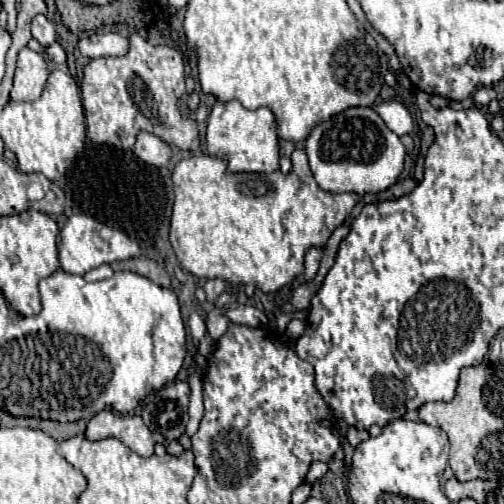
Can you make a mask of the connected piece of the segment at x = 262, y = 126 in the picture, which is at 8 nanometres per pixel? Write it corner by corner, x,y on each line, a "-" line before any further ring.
238,100
216,102
206,128
206,146
210,156
228,162
228,172
272,172
278,170
280,150
274,114
268,108
246,110

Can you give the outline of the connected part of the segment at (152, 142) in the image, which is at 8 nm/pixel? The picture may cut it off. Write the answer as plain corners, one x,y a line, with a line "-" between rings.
138,132
134,154
150,166
166,166
172,160
172,146
150,132

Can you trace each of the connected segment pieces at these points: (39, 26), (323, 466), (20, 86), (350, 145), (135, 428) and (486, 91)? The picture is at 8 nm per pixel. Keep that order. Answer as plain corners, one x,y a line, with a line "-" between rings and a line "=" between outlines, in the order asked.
38,16
32,22
32,36
42,44
42,46
50,46
56,42
56,30
54,24
46,18
46,16
=
314,462
314,464
310,466
308,474
306,474
306,482
308,482
308,484
314,484
318,478
322,478
322,476
326,474
326,470
328,470
328,464
326,464
326,462
=
22,48
16,62
14,74
14,88
10,98
16,102
34,102
46,84
48,78
48,64
46,58
30,48
=
348,108
328,122
318,124
308,140
306,154
312,174
322,190
328,192
356,192
378,194
390,188
404,168
404,144
384,124
384,120
372,108
=
102,410
88,422
85,436
92,442
114,436
122,444
126,444
132,452
136,452
140,456
152,456
154,454
152,432
142,422
140,416
120,416
120,414
=
482,87
474,94
474,101
482,105
488,105
491,100
496,98
497,94
491,87

